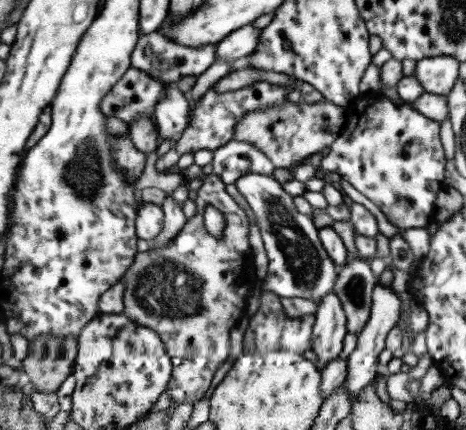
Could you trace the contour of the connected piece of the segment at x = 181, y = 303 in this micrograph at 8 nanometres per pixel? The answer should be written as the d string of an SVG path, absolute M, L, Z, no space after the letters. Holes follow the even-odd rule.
M213 171L205 176L197 186L196 217L186 223L182 233L169 241L169 246L158 249L150 247L145 252L136 254L135 262L123 277L126 284L123 299L124 314L138 325L157 331L165 343L166 351L175 361L170 387L165 392L177 406L180 403L195 403L210 389L216 371L230 355L230 331L242 317L246 316L247 299L251 287L260 280L264 280L256 276L254 255L250 254L252 253L250 239L248 239L250 219L246 211L228 195L226 184ZM208 205L217 208L224 216L225 227L222 231L222 238L210 235L204 225L203 213Z

